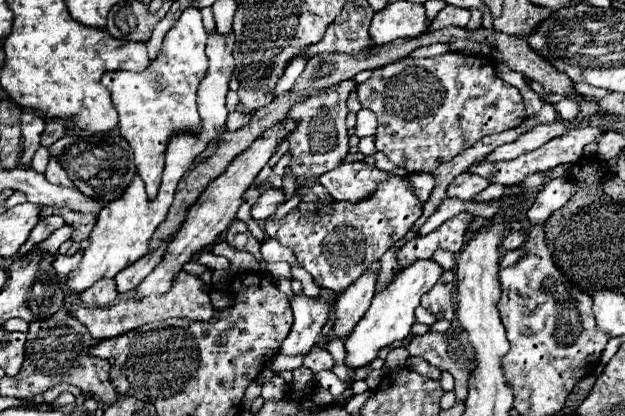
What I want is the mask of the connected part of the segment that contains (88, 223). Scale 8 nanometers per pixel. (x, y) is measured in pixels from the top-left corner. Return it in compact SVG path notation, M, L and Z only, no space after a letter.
M41 205L41 217L49 217L49 215L61 215L65 219L67 225L73 225L73 241L83 241L89 237L89 233L95 227L95 217L87 217L81 213L75 213L71 209L53 209L51 205Z

